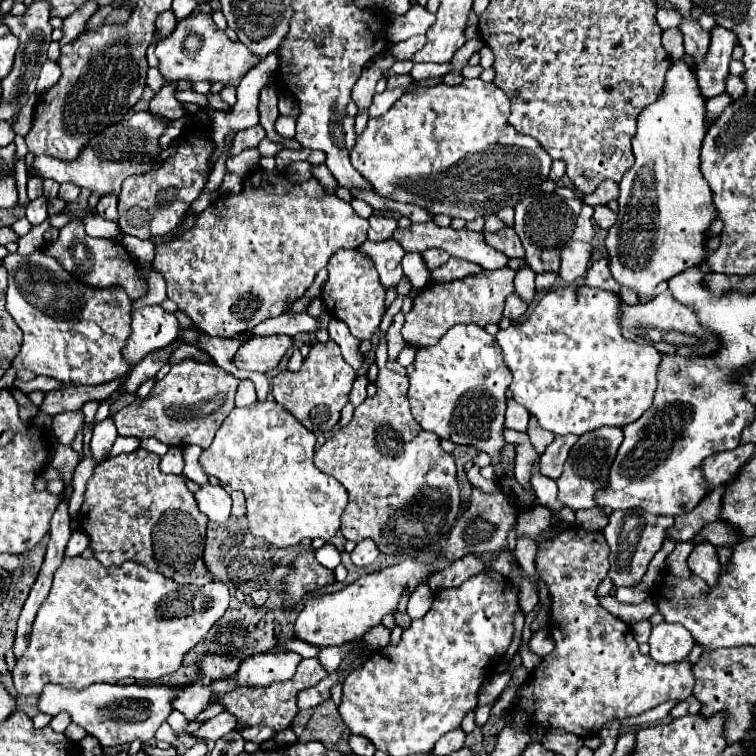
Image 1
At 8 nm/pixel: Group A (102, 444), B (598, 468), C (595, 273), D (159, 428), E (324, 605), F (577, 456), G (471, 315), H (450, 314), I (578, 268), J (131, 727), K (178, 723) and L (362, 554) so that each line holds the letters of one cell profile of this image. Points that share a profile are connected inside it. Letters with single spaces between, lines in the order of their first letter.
A
B F
C
D
E
G H
I
J
K
L

